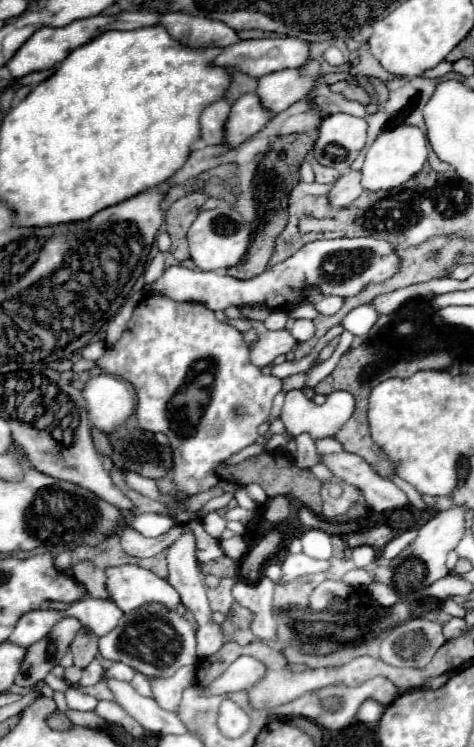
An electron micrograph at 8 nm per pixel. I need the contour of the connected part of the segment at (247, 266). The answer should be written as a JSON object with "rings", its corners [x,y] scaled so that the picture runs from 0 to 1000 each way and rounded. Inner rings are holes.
{"rings":[[[669,175],[656,178],[622,178],[622,181],[593,181],[580,189],[580,197],[572,202],[563,202],[542,224],[538,240],[534,240],[534,253],[538,253],[538,269],[542,269],[542,296],[538,296],[538,307],[530,312],[530,328],[525,328],[525,339],[517,339],[513,349],[500,357],[487,357],[479,365],[500,371],[500,373],[525,373],[538,371],[546,365],[559,363],[576,331],[580,331],[580,320],[589,317],[589,312],[605,304],[605,277],[610,277],[610,261],[614,253],[627,248],[622,232],[631,229],[635,218],[643,216],[643,210],[656,205],[656,197],[669,189]]]}

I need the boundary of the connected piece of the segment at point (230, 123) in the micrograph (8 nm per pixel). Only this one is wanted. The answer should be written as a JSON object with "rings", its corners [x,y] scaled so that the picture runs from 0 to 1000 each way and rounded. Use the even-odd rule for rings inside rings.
{"rings":[[[538,124],[508,127],[492,138],[487,151],[479,157],[470,194],[487,197],[487,199],[504,197],[513,189],[521,189],[542,175],[551,175],[568,159],[572,159],[572,151],[563,151],[551,143],[551,138],[546,138]]]}

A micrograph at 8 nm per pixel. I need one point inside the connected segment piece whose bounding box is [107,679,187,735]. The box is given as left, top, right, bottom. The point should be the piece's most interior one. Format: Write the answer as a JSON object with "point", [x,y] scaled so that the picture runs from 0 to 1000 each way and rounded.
{"point":[306,952]}

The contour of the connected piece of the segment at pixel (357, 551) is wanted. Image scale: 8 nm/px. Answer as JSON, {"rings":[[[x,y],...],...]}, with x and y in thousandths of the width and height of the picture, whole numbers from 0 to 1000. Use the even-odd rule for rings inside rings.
{"rings":[[[762,730],[762,732],[749,732],[745,735],[745,754],[753,756],[753,759],[774,759],[774,756],[783,756],[791,748],[795,748],[795,735],[787,735],[787,732],[778,732],[778,730]]]}

